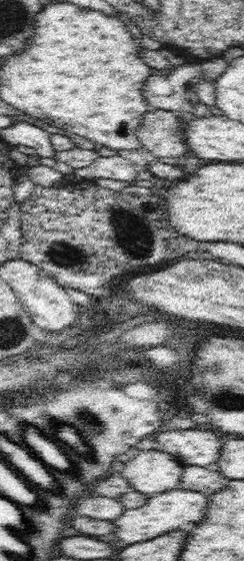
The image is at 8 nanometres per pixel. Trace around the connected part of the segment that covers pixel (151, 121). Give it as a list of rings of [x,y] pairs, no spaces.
[[[148,111],[136,129],[136,136],[142,147],[163,160],[169,161],[167,157],[181,157],[190,153],[178,113],[174,111]]]

